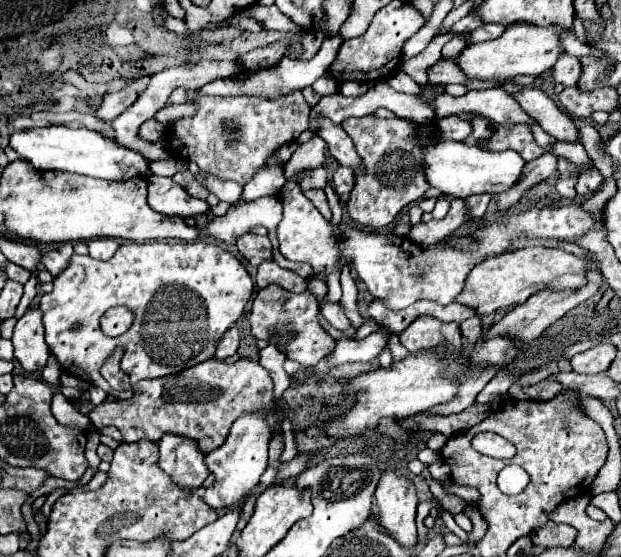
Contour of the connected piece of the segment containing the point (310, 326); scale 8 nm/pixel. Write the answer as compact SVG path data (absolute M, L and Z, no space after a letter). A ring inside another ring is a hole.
M272 283L268 287L259 290L254 299L252 313L250 313L252 333L258 339L268 339L266 329L268 327L276 327L278 335L276 335L274 343L282 343L286 347L288 359L298 361L300 365L306 365L306 367L314 367L336 345L336 341L318 323L318 319L316 319L318 311L320 309L316 305L316 299L308 291L304 291L304 293L292 293L292 291L287 291L276 283ZM286 331L292 331L294 339L284 339Z

